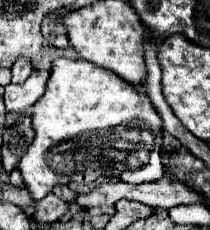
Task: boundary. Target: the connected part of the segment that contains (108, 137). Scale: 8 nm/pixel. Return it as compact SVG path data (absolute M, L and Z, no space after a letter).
M67 58L53 60L47 90L39 98L39 102L35 102L35 106L31 108L31 120L35 138L27 148L27 152L21 156L17 168L33 202L45 198L55 184L91 182L93 178L99 176L117 176L123 182L143 184L143 182L157 182L163 176L161 116L157 114L143 86L125 82L107 68L99 68L97 64L85 60L67 60Z

